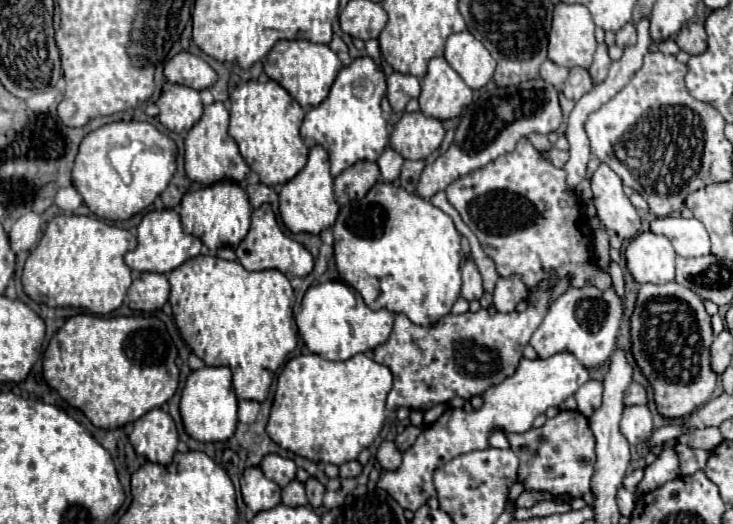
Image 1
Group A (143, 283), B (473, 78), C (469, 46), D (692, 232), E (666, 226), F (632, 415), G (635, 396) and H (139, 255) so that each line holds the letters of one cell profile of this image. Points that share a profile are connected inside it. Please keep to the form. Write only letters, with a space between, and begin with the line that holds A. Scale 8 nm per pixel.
A
B C
D E
F
G
H

